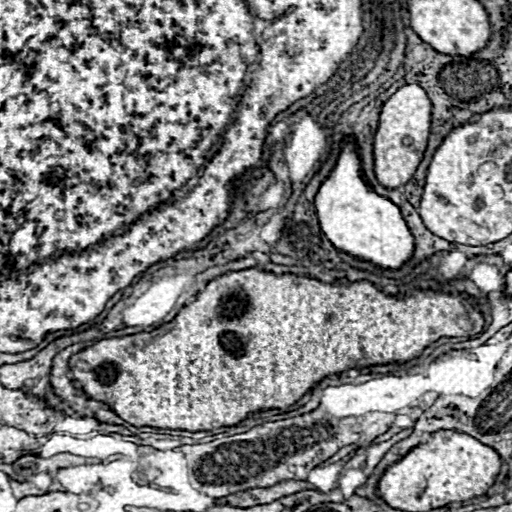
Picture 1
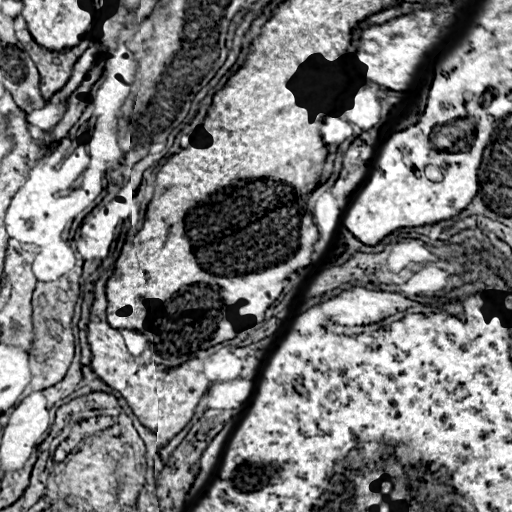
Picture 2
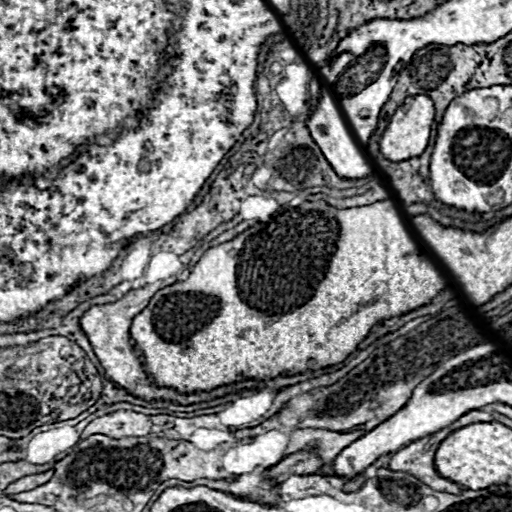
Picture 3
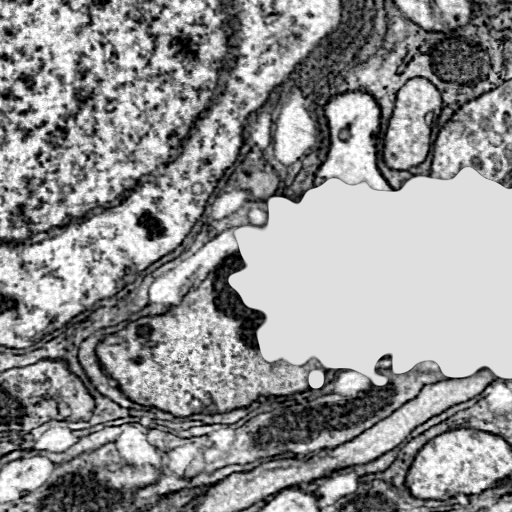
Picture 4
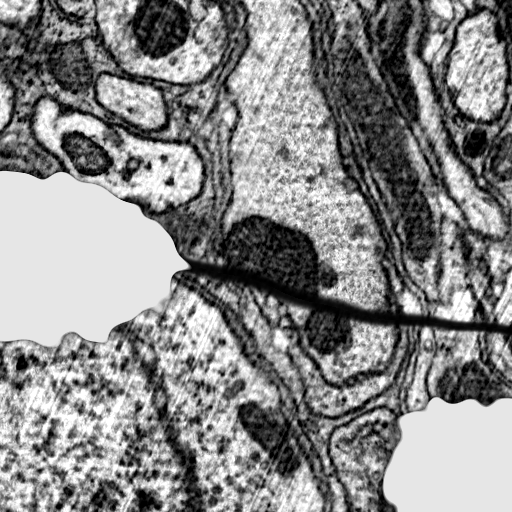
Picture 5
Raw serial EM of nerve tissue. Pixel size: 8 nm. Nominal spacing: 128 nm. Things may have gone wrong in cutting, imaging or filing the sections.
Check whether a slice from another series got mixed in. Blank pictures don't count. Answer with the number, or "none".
none

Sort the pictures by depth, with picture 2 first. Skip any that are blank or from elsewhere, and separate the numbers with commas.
2, 3, 5, 4, 1

